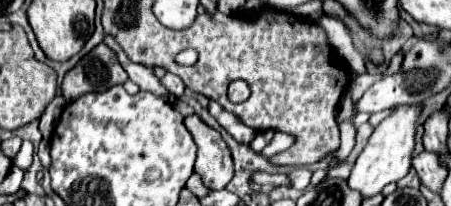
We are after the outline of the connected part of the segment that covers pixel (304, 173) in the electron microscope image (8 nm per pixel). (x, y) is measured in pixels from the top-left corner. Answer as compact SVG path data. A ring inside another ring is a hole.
M296 167L292 173L290 173L290 179L292 179L292 187L294 189L306 189L310 185L310 177L312 177L312 171L306 169L306 167Z

